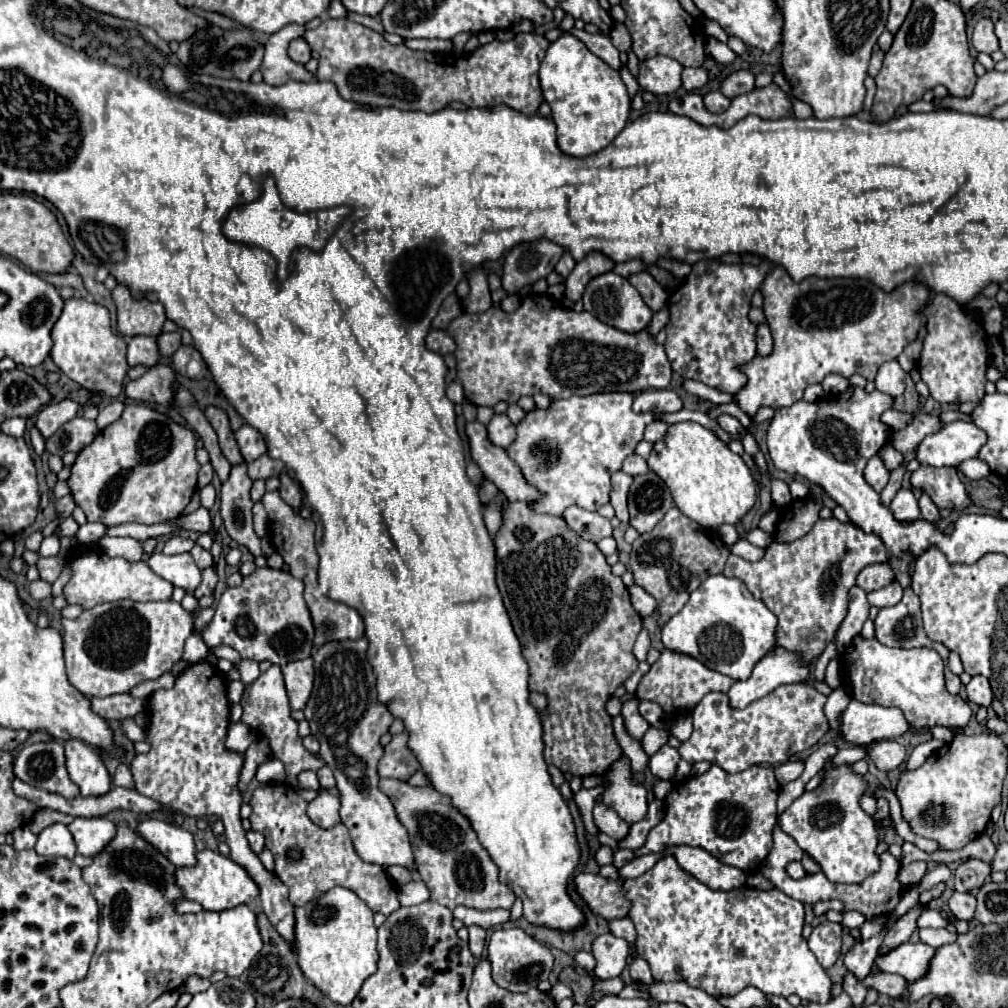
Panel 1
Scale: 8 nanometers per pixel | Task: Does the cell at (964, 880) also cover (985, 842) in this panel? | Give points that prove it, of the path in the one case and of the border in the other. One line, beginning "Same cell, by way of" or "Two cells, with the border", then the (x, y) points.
Two cells, with the border (965, 860), (977, 859), (982, 860), (983, 862), (988, 862), (991, 865)

